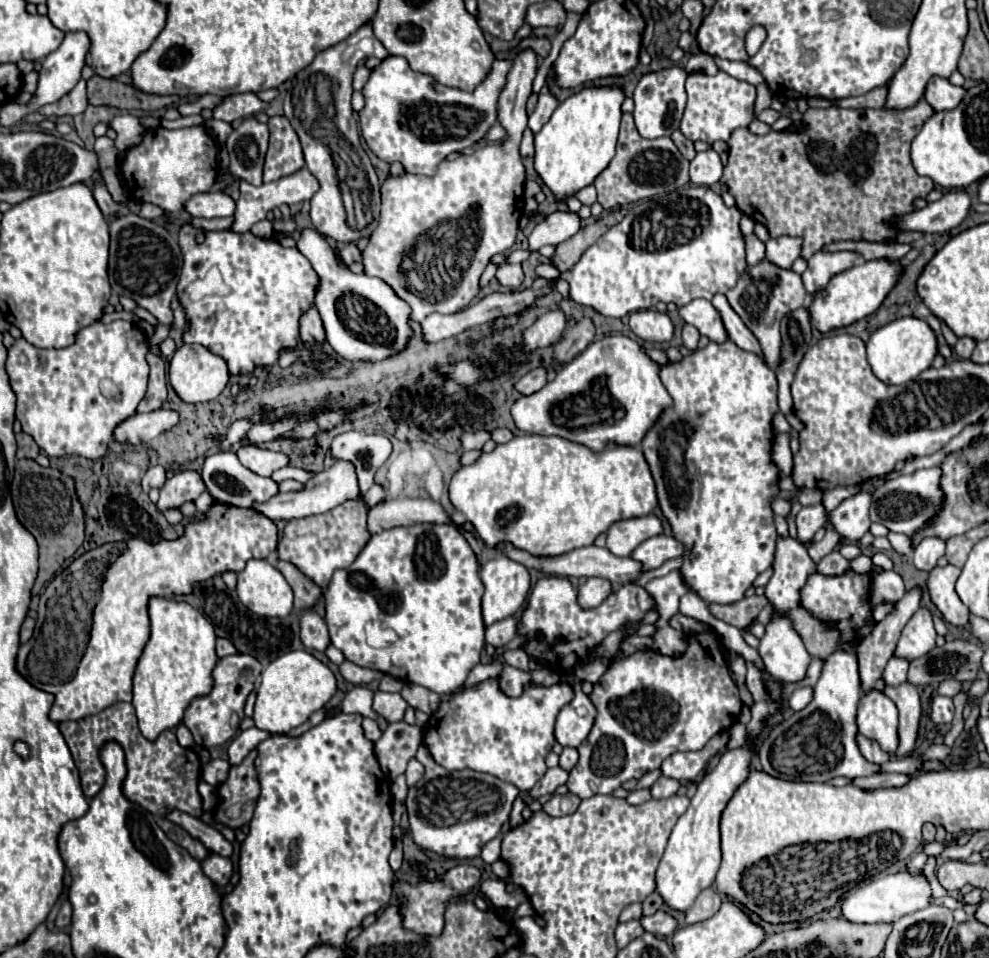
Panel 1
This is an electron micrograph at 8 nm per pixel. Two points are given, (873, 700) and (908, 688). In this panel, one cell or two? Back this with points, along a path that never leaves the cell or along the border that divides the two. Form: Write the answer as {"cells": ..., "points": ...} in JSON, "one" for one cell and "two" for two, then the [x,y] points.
{"cells":"two","points":[[883,691],[894,701],[899,713],[899,727],[897,730],[899,745],[895,754]]}

